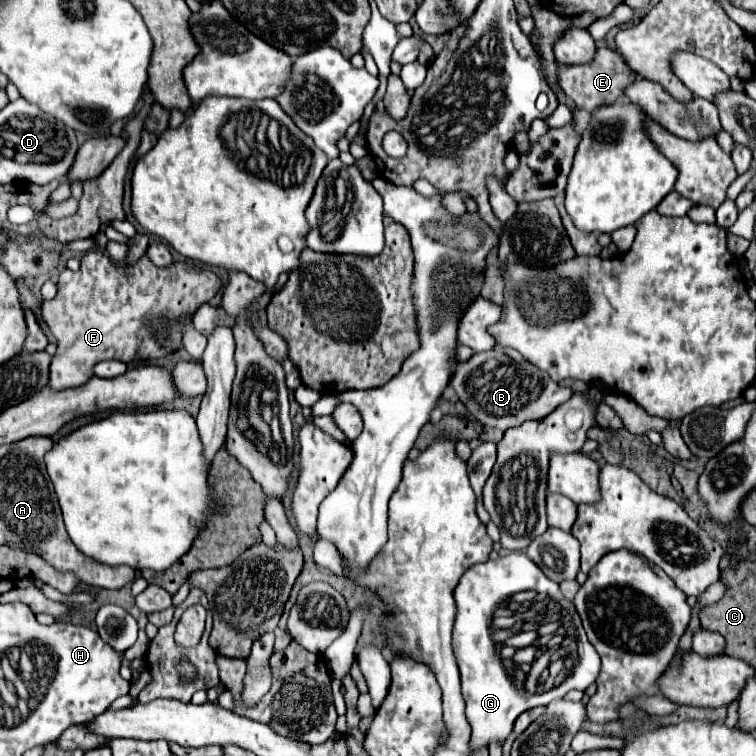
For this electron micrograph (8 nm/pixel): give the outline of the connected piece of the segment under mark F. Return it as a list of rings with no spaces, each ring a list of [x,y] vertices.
[[[94,249],[94,251],[88,251],[88,253],[82,257],[82,263],[80,263],[80,269],[78,269],[78,271],[64,269],[64,271],[60,273],[60,277],[58,277],[58,295],[56,295],[52,301],[44,301],[44,303],[42,303],[44,321],[48,323],[52,335],[54,335],[56,341],[58,341],[58,351],[56,351],[56,355],[52,357],[52,365],[50,365],[50,383],[48,383],[48,385],[50,385],[52,389],[56,389],[56,391],[58,391],[58,389],[70,389],[70,387],[80,387],[80,385],[84,385],[84,383],[92,377],[94,365],[100,363],[100,361],[106,361],[106,359],[118,359],[118,361],[124,361],[124,363],[130,363],[130,361],[140,363],[140,361],[148,361],[148,359],[160,359],[160,357],[166,357],[166,355],[178,351],[178,349],[182,347],[182,327],[176,327],[176,325],[180,325],[180,321],[182,321],[184,315],[194,315],[194,311],[196,311],[200,305],[208,303],[208,301],[220,291],[220,287],[222,287],[222,281],[218,279],[216,273],[212,273],[210,269],[196,267],[196,265],[192,265],[192,263],[182,263],[182,261],[178,261],[178,263],[172,263],[170,267],[158,269],[158,267],[144,255],[144,257],[140,257],[140,261],[138,261],[136,265],[130,265],[130,267],[114,267],[114,265],[110,263],[108,255],[104,255],[102,251],[96,251],[96,249]]]

